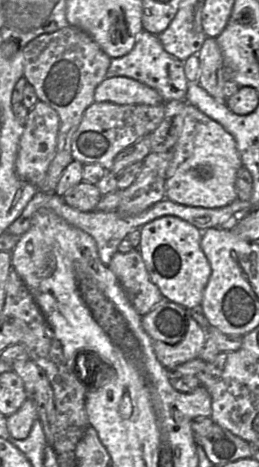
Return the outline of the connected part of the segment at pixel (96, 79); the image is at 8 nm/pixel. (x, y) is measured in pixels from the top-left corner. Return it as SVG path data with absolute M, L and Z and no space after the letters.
M72 26L41 34L31 40L23 49L23 57L23 77L33 86L38 101L54 109L60 120L55 155L39 189L41 192L54 193L64 169L73 161L71 156L73 134L85 110L94 102L94 91L106 78L111 58L101 50L89 34Z

